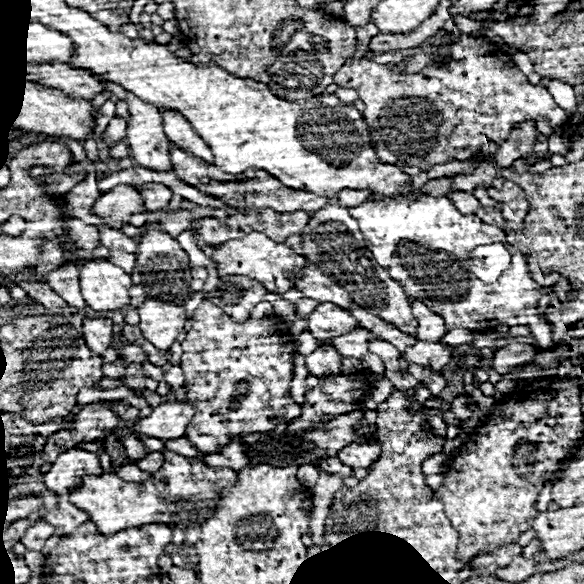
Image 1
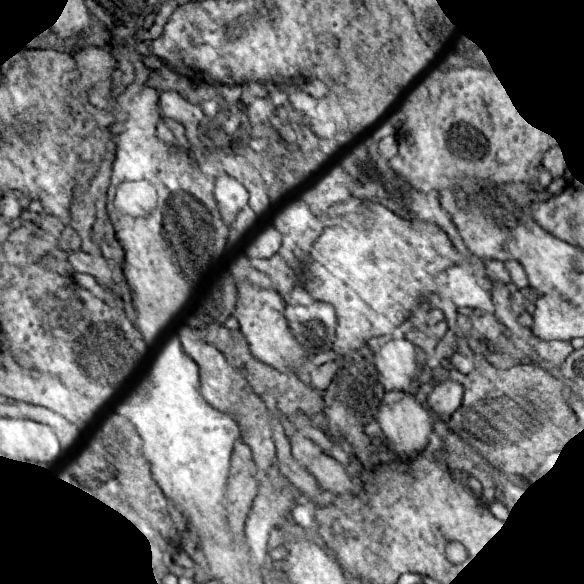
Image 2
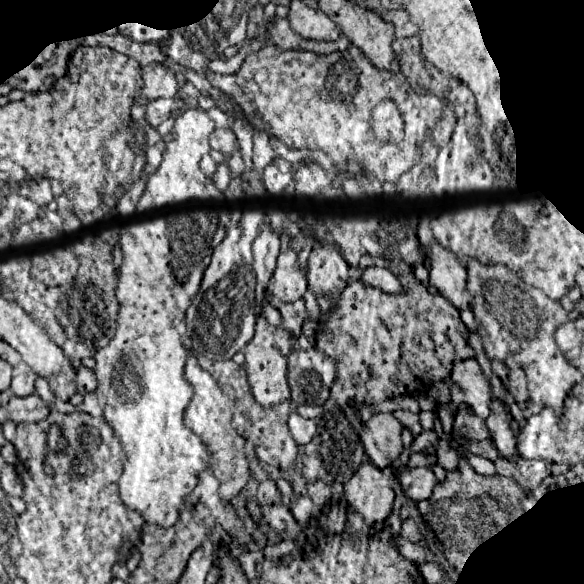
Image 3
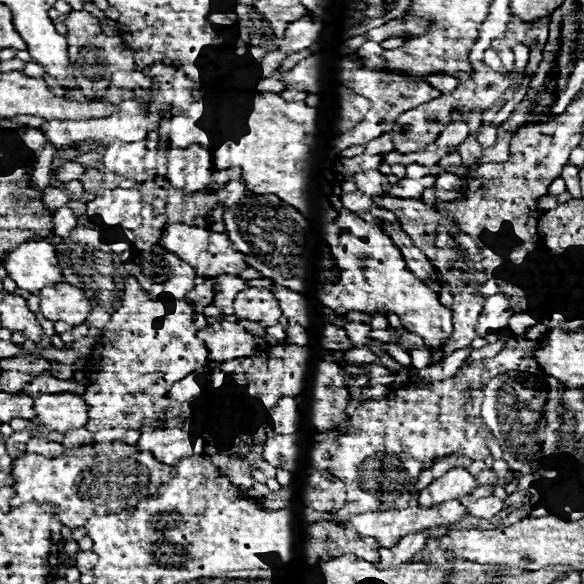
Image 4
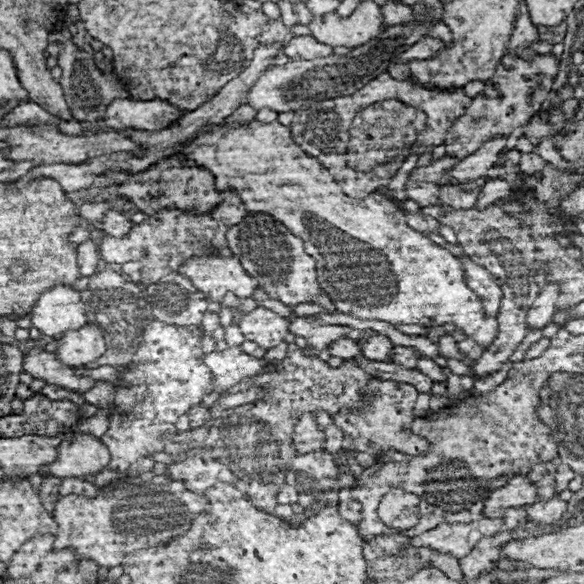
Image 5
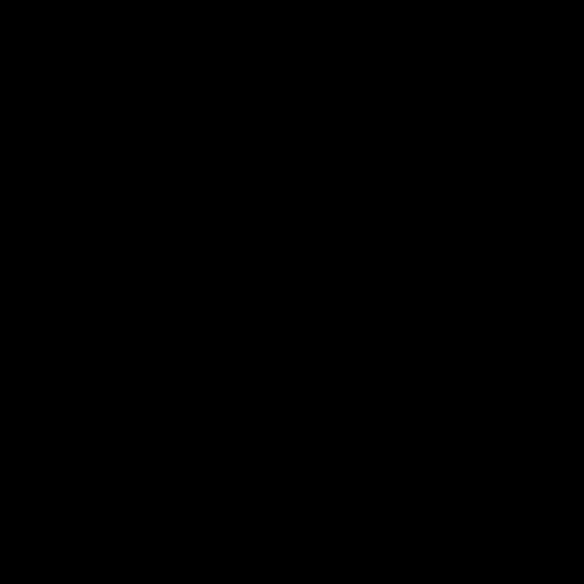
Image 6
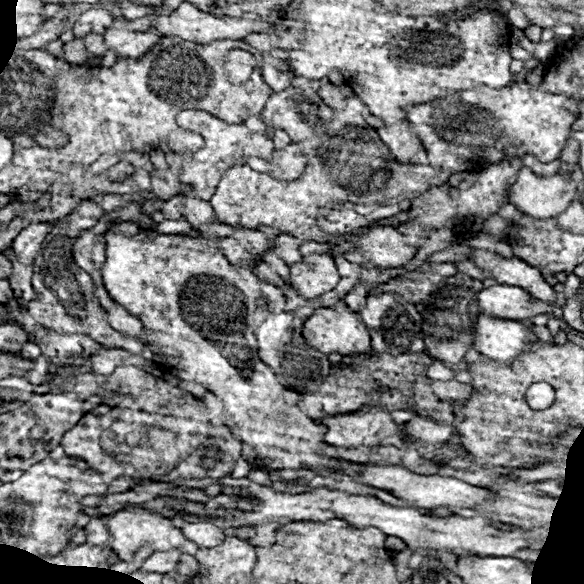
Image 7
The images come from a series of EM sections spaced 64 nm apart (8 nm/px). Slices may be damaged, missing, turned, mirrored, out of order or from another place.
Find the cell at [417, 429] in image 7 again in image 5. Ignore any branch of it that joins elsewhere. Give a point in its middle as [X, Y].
[94, 211]

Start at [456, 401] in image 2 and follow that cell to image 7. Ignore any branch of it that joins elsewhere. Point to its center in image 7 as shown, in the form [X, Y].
[507, 270]

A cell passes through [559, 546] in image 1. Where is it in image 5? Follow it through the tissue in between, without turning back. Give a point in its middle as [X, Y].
[458, 540]

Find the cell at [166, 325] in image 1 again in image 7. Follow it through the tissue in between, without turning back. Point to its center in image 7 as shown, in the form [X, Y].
[515, 303]

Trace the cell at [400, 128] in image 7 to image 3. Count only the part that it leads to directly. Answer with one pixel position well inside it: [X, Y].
[448, 274]

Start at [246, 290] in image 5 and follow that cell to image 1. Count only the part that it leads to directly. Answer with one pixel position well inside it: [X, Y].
[254, 256]

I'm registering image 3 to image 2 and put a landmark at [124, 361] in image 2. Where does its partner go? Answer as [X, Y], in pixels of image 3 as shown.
[95, 320]

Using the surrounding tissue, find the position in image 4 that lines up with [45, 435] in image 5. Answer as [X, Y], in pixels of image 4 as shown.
[18, 392]

